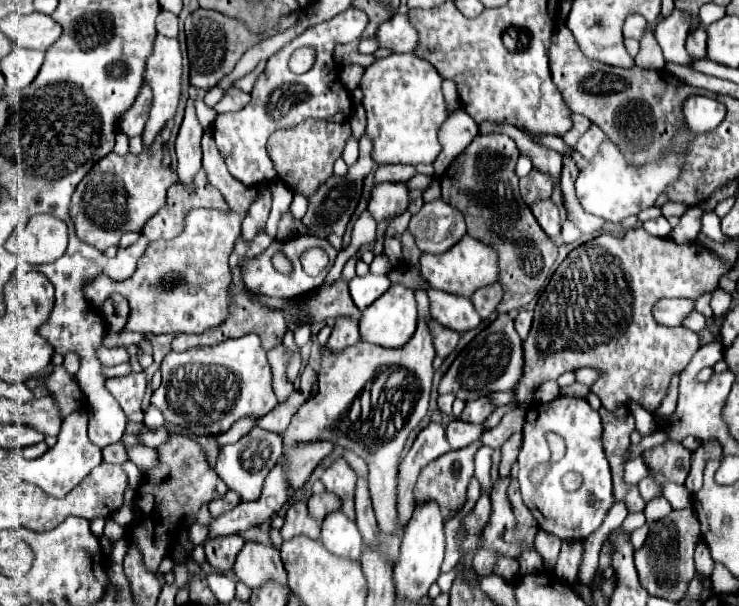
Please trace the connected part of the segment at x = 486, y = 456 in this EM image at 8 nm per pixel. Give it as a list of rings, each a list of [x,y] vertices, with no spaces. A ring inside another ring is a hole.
[[[485,445],[479,447],[479,451],[475,455],[475,477],[481,481],[481,485],[485,487],[485,491],[491,491],[491,479],[489,479],[491,455],[493,455],[493,449],[485,447]]]

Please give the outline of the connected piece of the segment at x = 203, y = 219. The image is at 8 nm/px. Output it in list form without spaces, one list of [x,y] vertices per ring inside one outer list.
[[[205,125],[205,133],[203,133],[203,169],[207,173],[209,185],[219,189],[219,193],[223,195],[225,203],[229,205],[227,211],[219,211],[219,209],[193,209],[187,213],[185,217],[185,229],[181,235],[177,235],[175,239],[159,239],[153,241],[145,255],[139,259],[137,263],[137,271],[125,279],[125,281],[111,281],[105,275],[97,275],[95,279],[91,279],[85,287],[83,287],[83,295],[91,305],[99,308],[104,301],[113,295],[115,291],[121,293],[123,297],[127,297],[129,305],[131,305],[131,313],[127,319],[125,329],[127,331],[137,331],[137,333],[203,333],[207,329],[213,329],[217,325],[221,325],[227,315],[229,315],[229,305],[233,303],[233,297],[229,293],[229,285],[231,285],[231,267],[229,267],[229,255],[235,249],[235,241],[241,237],[241,225],[243,219],[247,217],[249,207],[253,205],[253,201],[257,199],[257,189],[255,187],[245,187],[243,183],[239,183],[237,179],[233,179],[225,167],[225,161],[221,159],[215,143],[213,143],[213,131],[211,125]]]

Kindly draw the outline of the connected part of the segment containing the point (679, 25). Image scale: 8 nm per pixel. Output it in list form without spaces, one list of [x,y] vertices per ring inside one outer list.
[[[673,9],[673,13],[659,21],[655,27],[655,39],[663,51],[665,63],[677,63],[677,65],[691,65],[695,59],[685,49],[687,31],[691,29],[693,17],[681,9]]]

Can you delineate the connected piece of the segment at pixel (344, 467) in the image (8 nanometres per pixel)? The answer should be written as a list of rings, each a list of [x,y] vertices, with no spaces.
[[[337,459],[333,465],[329,465],[323,471],[321,481],[323,481],[327,491],[331,491],[331,493],[335,493],[335,495],[339,495],[343,499],[341,511],[345,511],[345,515],[355,519],[355,515],[353,515],[353,493],[355,493],[357,475],[349,467],[349,463],[345,459]]]

